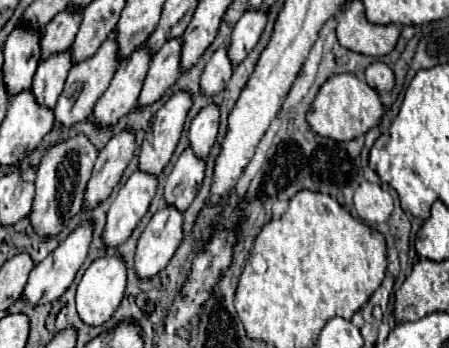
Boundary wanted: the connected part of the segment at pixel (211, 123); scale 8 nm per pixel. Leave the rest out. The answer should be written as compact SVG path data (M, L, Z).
M216 103L206 105L192 119L188 139L190 139L190 147L194 147L194 151L198 151L198 155L206 157L210 153L210 149L214 147L216 137L218 137L218 125L220 125L220 107Z

